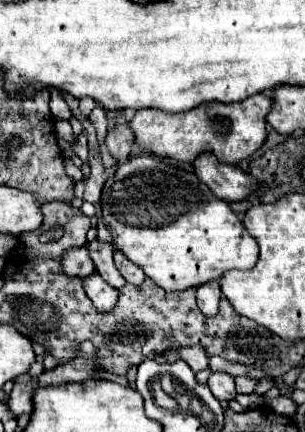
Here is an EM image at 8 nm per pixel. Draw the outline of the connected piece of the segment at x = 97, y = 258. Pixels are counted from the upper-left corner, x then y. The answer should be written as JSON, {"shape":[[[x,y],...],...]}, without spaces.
{"shape":[[[93,240],[93,242],[87,244],[87,248],[89,248],[91,258],[95,262],[95,268],[103,276],[103,280],[119,290],[125,284],[125,278],[115,270],[115,264],[113,264],[113,246],[105,244],[101,240]]]}

